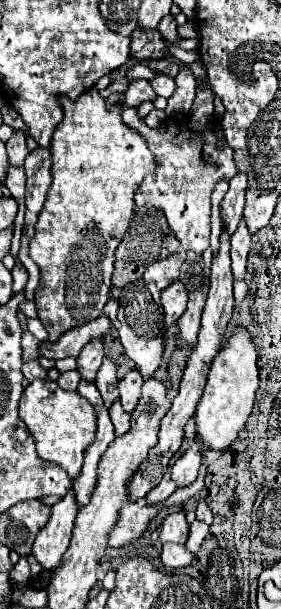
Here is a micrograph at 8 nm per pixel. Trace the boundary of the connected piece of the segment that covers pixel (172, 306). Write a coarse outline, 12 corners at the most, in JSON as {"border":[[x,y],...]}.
{"border":[[182,281],[162,291],[162,309],[168,327],[182,317],[188,291]]}

